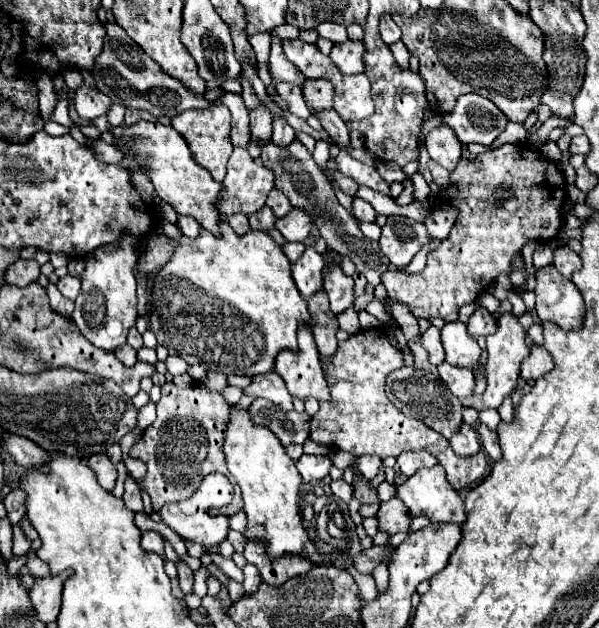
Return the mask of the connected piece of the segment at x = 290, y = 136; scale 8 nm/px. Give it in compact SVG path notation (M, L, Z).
M275 119L271 141L277 145L289 145L289 141L293 141L293 139L295 139L295 129L291 125L287 125L283 119Z

